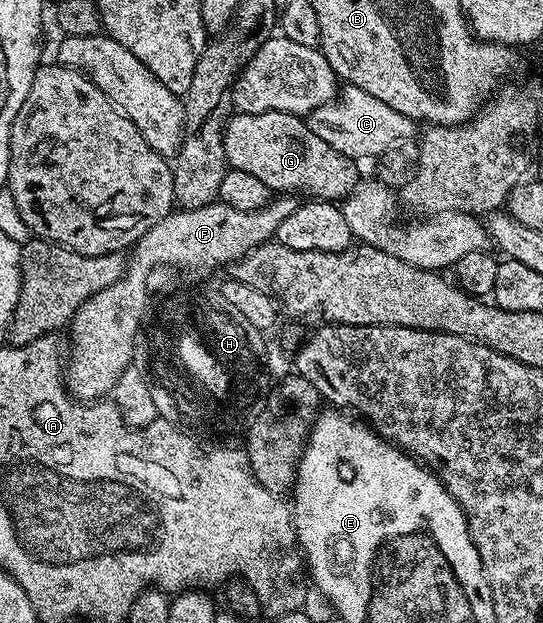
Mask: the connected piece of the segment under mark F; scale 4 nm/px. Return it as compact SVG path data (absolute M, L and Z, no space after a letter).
M277 194L266 202L259 210L235 210L235 206L227 206L220 202L204 204L198 208L181 208L169 213L143 238L139 238L131 249L125 265L125 272L119 278L119 282L111 282L99 294L87 298L83 306L74 314L71 321L73 328L73 345L67 348L67 363L63 368L63 383L70 396L82 402L97 402L108 397L113 391L115 382L119 382L119 374L127 370L133 363L133 351L137 346L139 333L143 328L141 319L145 316L145 307L149 304L149 275L153 268L160 264L166 264L169 268L186 268L189 272L213 272L216 268L224 269L234 260L243 258L255 246L270 243L276 237L279 225L287 219L290 214L295 214L299 200L293 194Z

